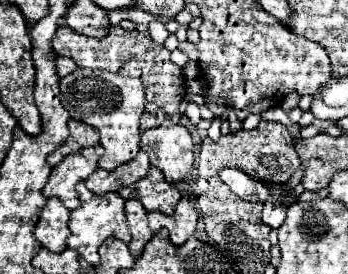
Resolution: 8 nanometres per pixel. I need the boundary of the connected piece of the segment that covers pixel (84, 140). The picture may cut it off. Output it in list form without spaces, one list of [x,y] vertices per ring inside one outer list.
[[[69,120],[67,126],[69,126],[69,138],[67,138],[67,142],[61,144],[61,146],[47,158],[47,162],[49,162],[51,166],[59,164],[59,162],[61,162],[67,154],[71,154],[71,152],[77,152],[77,150],[81,150],[81,148],[99,144],[99,132],[97,132],[97,128],[85,126],[85,124],[77,122],[77,120]]]

